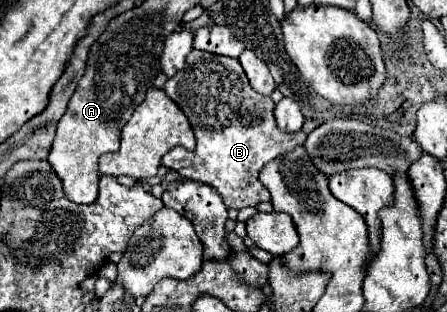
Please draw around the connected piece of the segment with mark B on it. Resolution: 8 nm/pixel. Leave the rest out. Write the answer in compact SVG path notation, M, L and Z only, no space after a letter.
M191 50L185 68L167 80L163 90L187 114L197 136L197 148L193 152L183 148L169 150L163 156L163 166L179 172L183 178L207 182L217 188L227 208L239 210L243 206L271 202L269 190L259 182L259 172L271 160L301 146L305 134L279 132L273 118L273 100L259 96L249 86L241 64L235 58Z

